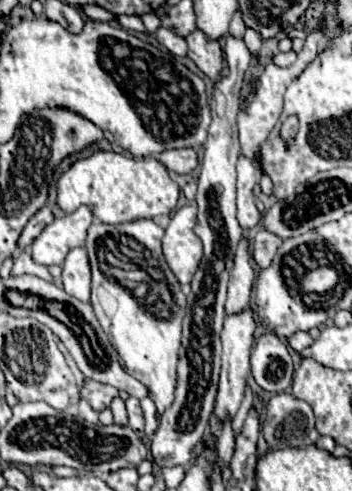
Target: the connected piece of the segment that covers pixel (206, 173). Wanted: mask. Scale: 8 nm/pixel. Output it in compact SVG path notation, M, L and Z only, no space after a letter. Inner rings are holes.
M227 34L225 38L225 60L231 70L227 78L221 78L213 88L211 106L211 126L209 136L205 142L205 154L201 162L201 176L199 176L199 190L197 190L197 206L199 206L199 226L195 234L203 240L205 254L203 260L193 276L191 294L187 296L187 314L183 320L183 346L179 352L179 366L177 366L177 388L175 388L175 402L169 410L163 412L159 420L159 428L153 436L151 454L153 462L159 468L167 466L183 466L191 462L193 450L209 426L209 418L215 404L215 392L219 386L219 372L221 372L221 340L219 332L225 318L225 294L227 294L227 278L233 266L233 254L237 250L237 242L243 236L243 228L235 220L235 164L241 156L239 138L237 138L237 114L243 104L243 82L245 72L251 64L251 54L243 40L233 38Z

